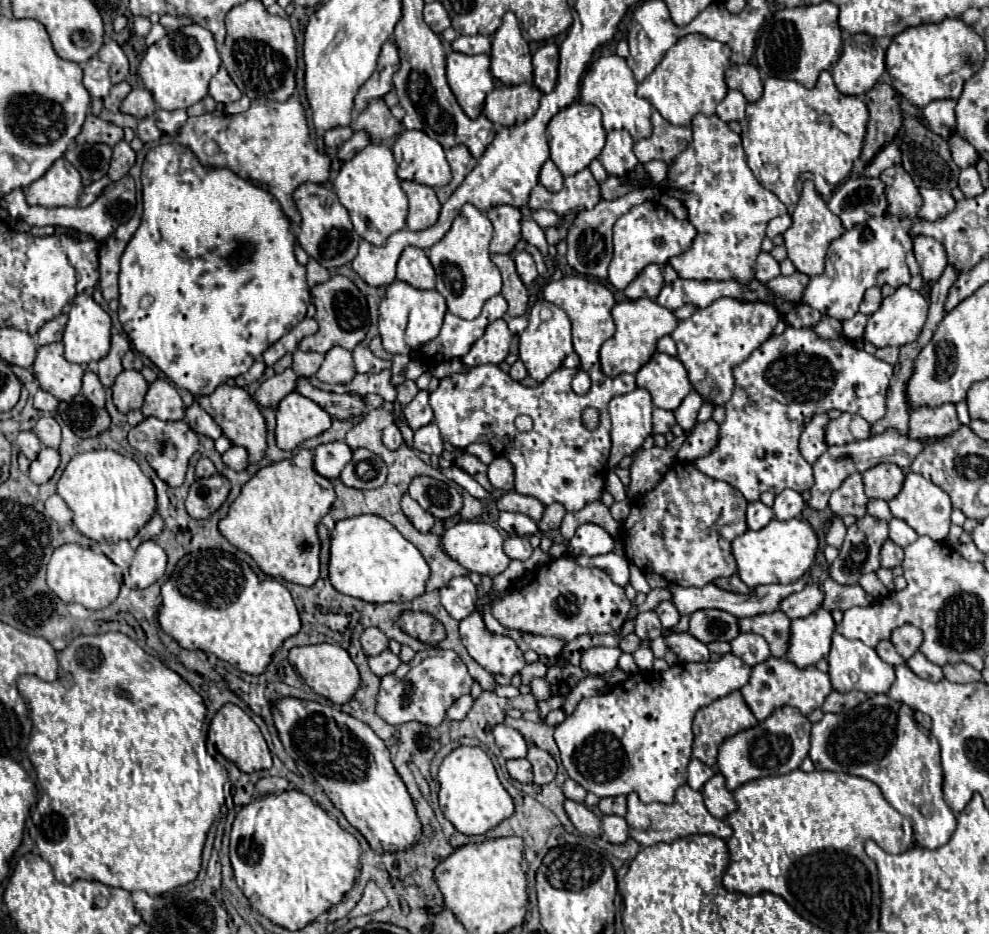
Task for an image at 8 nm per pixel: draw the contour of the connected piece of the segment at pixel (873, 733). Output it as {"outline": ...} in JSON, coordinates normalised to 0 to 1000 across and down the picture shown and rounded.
{"outline":[[[885,743],[879,745],[875,752],[865,756],[858,762],[850,764],[834,764],[828,773],[822,775],[820,779],[820,801],[818,801],[818,812],[824,818],[826,824],[840,824],[840,827],[856,827],[862,831],[877,833],[885,837],[895,857],[909,867],[911,872],[919,874],[923,878],[923,895],[925,901],[933,908],[949,908],[960,901],[962,893],[966,891],[968,878],[962,865],[953,857],[953,822],[951,822],[951,812],[949,812],[949,797],[947,792],[941,792],[935,784],[929,782],[923,760],[917,754],[911,754],[907,749],[901,749],[897,743]]]}

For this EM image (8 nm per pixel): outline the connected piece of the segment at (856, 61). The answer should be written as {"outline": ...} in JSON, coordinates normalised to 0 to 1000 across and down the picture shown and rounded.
{"outline":[[[862,36],[852,45],[852,58],[840,79],[850,101],[871,103],[895,77],[895,54],[879,36]]]}

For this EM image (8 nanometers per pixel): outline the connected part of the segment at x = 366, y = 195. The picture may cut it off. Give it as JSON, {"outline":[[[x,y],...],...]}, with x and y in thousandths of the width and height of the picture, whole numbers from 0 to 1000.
{"outline":[[[373,152],[365,163],[361,163],[345,178],[337,197],[343,216],[353,225],[359,248],[379,263],[389,261],[389,257],[397,248],[410,244],[412,210],[405,203],[405,193],[401,191],[399,182],[401,173],[397,171],[395,158],[381,152]]]}

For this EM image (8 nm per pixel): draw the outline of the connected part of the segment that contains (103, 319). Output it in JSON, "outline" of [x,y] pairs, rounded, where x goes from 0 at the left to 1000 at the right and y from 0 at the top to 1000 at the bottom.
{"outline":[[[78,315],[72,332],[70,345],[64,355],[64,370],[66,370],[66,385],[76,390],[90,390],[92,385],[102,385],[110,377],[112,368],[112,340],[110,336],[94,321],[90,315]]]}

